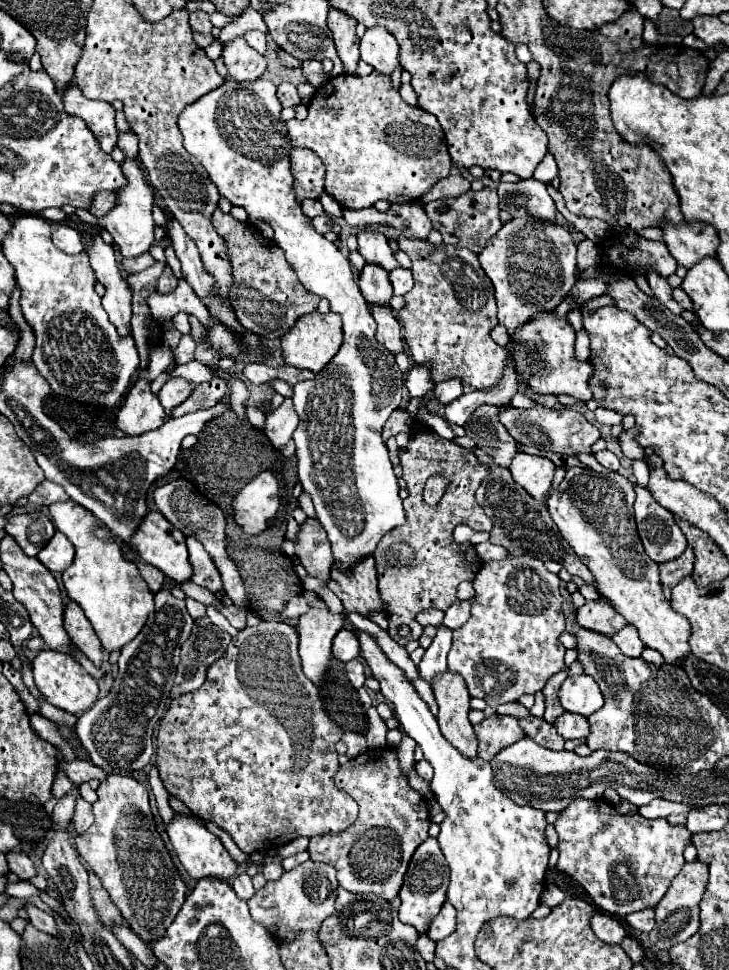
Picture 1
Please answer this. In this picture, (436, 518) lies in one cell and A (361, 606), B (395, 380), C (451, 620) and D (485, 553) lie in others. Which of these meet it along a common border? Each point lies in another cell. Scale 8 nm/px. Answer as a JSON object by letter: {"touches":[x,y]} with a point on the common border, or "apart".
{"A":{"touches":[377,583]},"B":{"touches":[393,527]},"C":{"touches":[449,606]},"D":{"touches":[478,554]}}

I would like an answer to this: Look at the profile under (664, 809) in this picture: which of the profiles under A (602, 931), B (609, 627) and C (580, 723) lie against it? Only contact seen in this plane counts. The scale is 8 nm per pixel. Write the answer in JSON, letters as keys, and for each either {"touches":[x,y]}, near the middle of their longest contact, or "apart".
{"A":"apart","B":"apart","C":"apart"}

